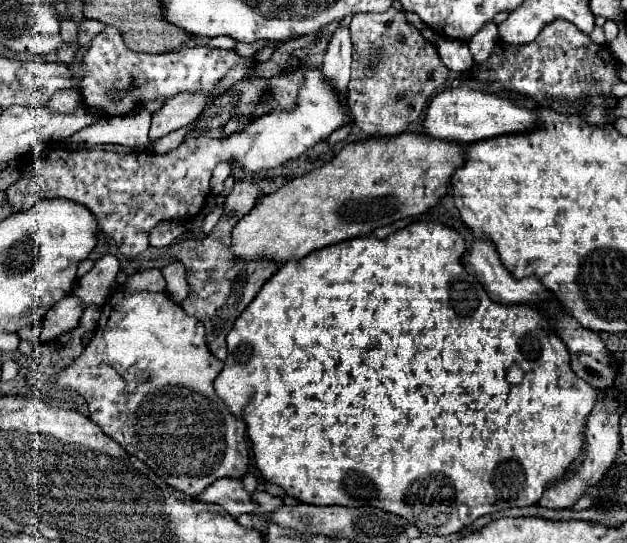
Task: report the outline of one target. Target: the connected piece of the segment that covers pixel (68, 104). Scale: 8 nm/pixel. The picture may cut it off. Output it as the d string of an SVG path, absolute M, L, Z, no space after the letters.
M72 87L72 89L56 91L56 95L52 95L52 99L44 107L54 113L72 113L76 111L78 105L80 105L80 93Z

